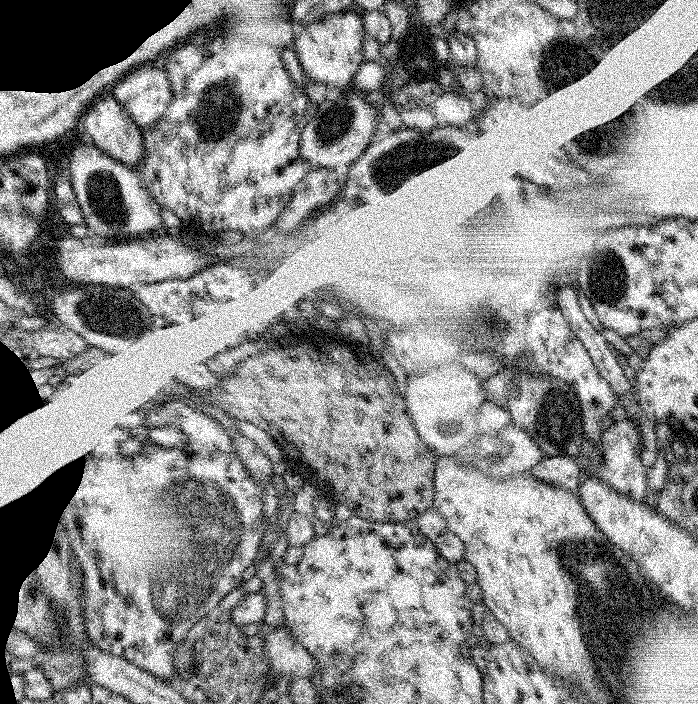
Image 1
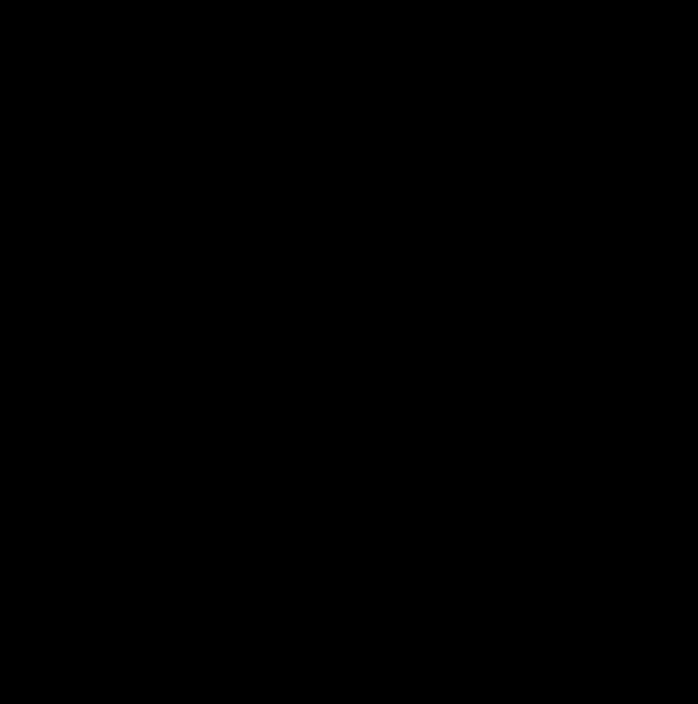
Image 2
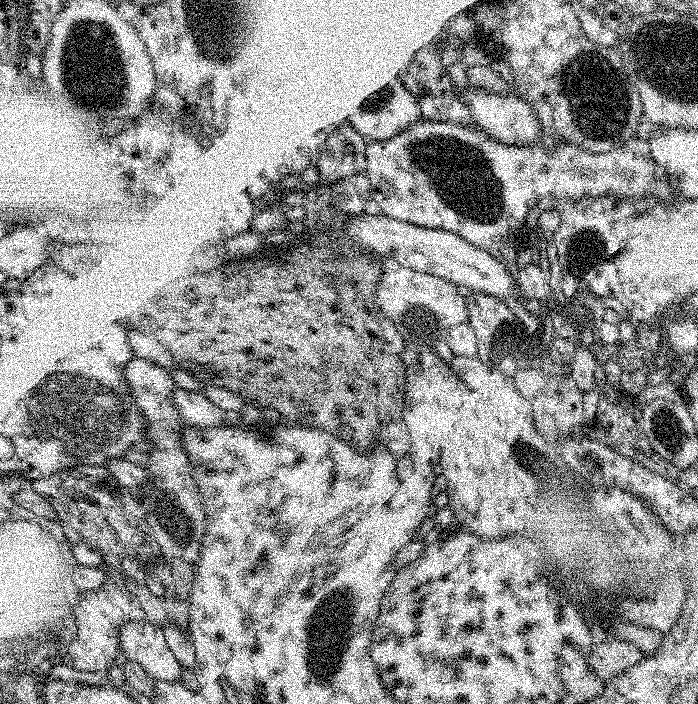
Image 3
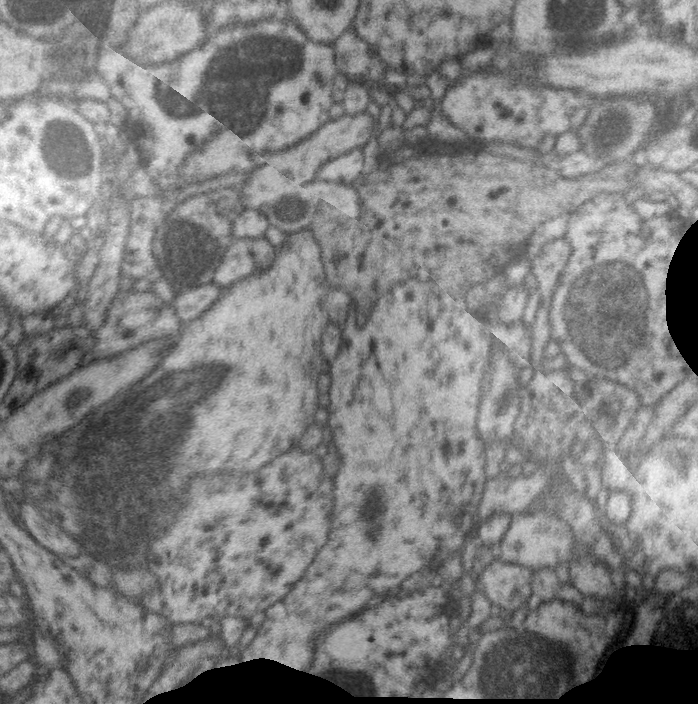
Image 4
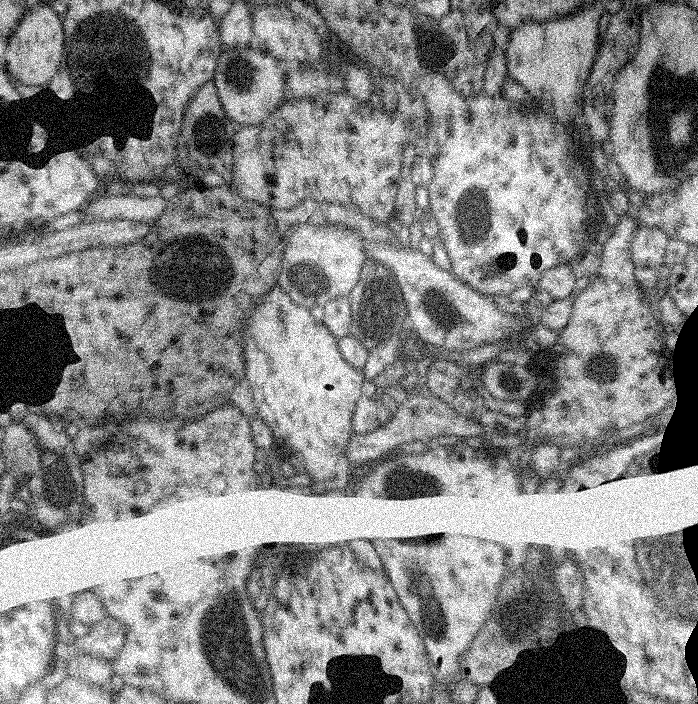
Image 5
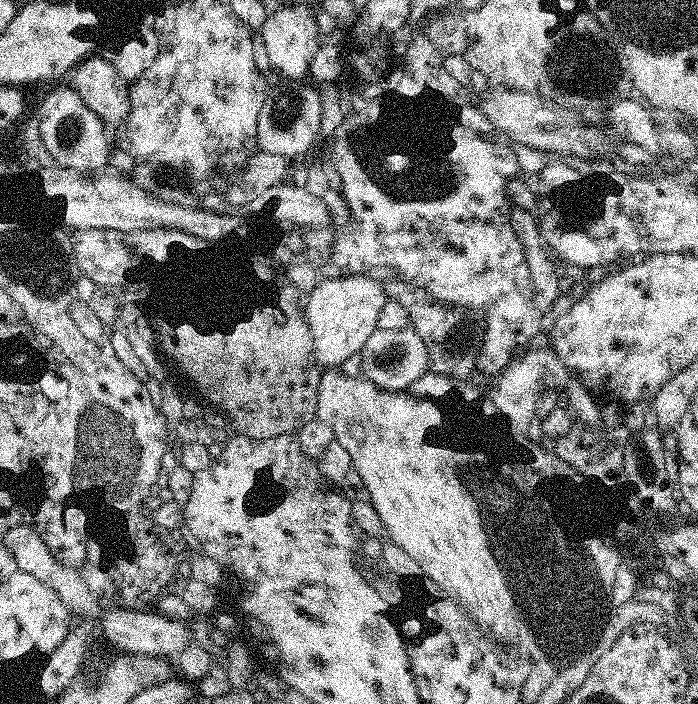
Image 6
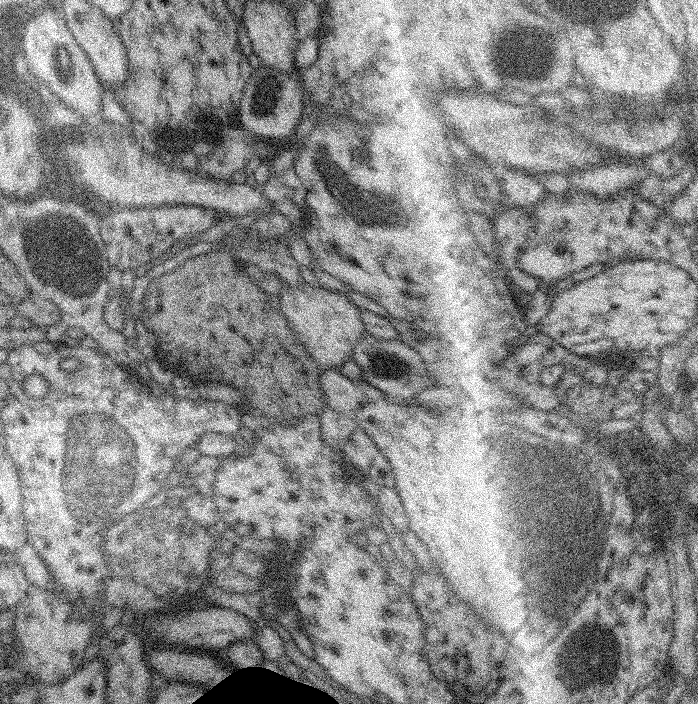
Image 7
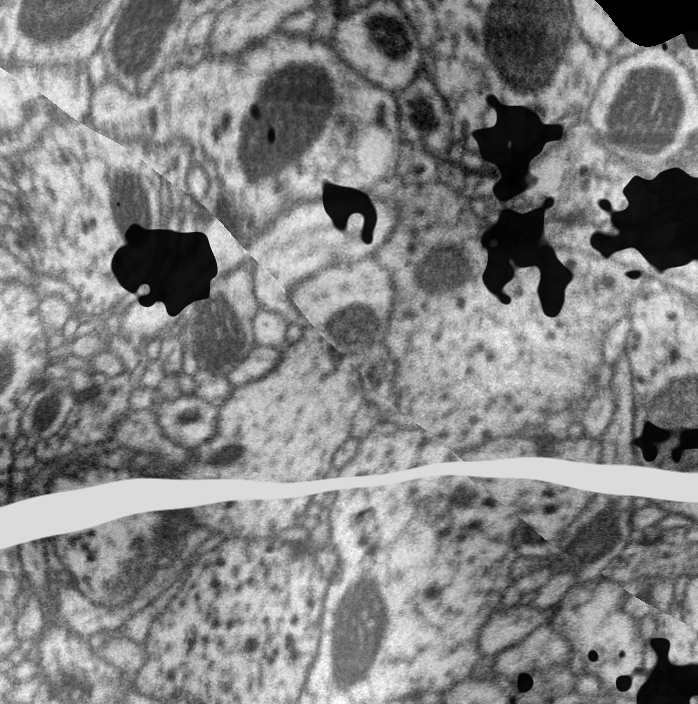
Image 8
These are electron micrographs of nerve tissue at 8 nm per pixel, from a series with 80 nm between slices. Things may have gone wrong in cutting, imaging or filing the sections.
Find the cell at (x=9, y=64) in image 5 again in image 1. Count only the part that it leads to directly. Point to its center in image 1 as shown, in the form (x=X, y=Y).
(x=146, y=91)

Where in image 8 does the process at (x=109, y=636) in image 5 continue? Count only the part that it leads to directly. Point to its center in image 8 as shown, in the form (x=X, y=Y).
(x=512, y=622)

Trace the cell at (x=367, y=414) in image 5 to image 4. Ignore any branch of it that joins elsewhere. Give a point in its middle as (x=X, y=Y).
(x=132, y=320)

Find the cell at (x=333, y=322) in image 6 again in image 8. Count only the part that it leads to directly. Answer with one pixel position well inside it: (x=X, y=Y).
(x=341, y=309)

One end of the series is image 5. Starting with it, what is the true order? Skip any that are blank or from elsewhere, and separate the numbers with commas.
5, 8, 3, 4, 1, 6, 7

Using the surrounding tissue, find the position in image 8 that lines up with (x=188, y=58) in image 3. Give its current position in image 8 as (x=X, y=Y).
(x=553, y=93)

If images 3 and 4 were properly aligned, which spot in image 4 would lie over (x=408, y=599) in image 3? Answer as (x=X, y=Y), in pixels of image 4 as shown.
(x=313, y=499)

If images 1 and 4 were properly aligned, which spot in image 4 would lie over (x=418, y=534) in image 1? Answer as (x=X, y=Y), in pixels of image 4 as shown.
(x=355, y=320)

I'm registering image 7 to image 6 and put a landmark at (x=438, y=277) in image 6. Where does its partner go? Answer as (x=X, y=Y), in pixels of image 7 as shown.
(x=427, y=306)

